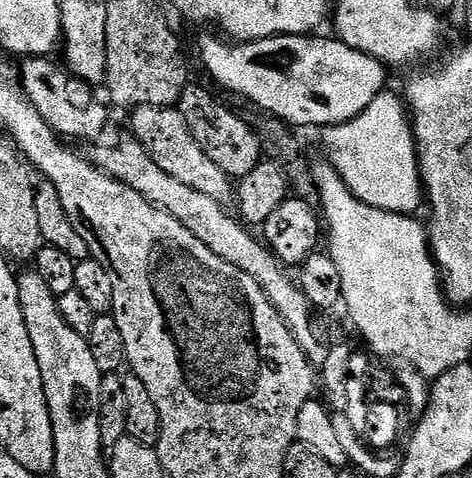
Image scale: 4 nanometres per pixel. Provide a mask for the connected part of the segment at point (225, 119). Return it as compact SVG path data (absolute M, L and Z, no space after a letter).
M189 84L177 107L197 144L231 179L243 179L262 163L262 141L254 129L201 87Z

